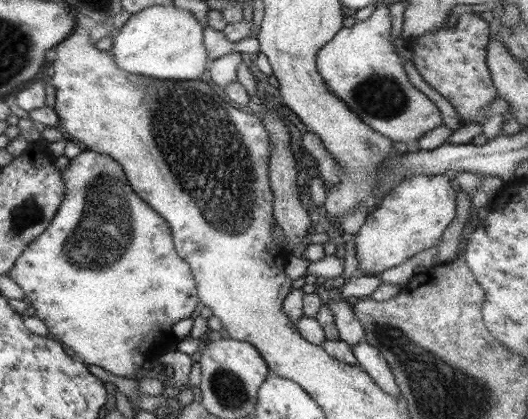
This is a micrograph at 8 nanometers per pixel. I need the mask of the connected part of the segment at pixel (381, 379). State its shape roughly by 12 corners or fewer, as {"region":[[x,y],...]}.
{"region":[[365,340],[351,347],[357,365],[388,396],[398,398],[390,367]]}

